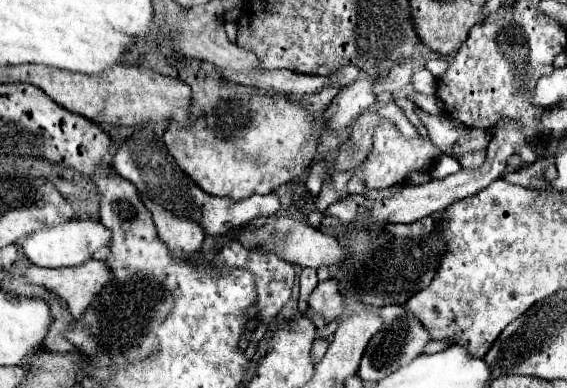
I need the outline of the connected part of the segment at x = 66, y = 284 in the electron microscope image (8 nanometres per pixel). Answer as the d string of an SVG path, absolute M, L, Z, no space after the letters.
M88 259L84 261L82 265L76 265L76 267L64 267L64 269L44 269L44 267L36 267L36 265L30 265L22 271L22 277L28 285L38 285L38 287L44 287L46 291L50 293L56 293L60 299L66 301L70 313L74 319L78 319L86 307L92 303L92 299L100 293L100 289L108 283L110 279L110 271L108 271L108 265L104 261L96 261L96 259Z

